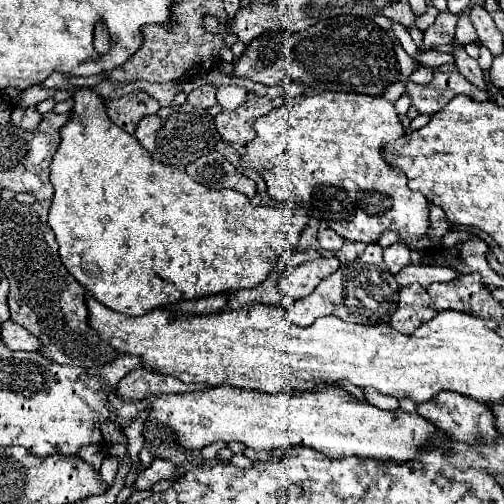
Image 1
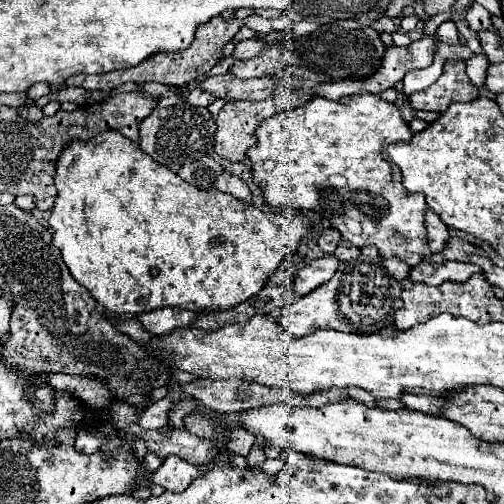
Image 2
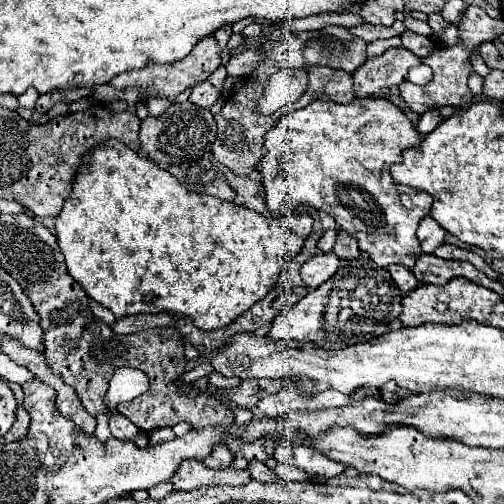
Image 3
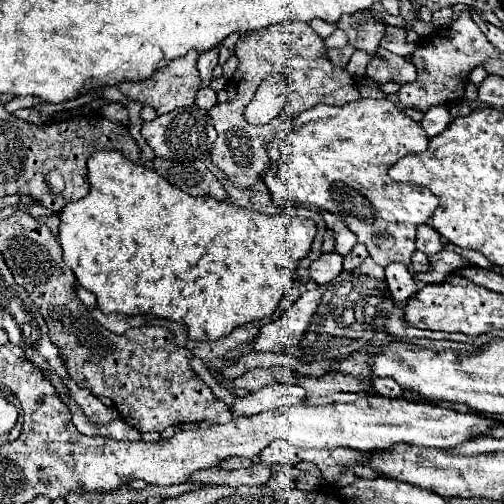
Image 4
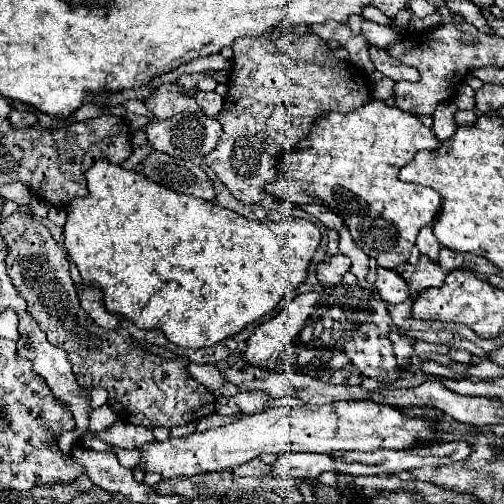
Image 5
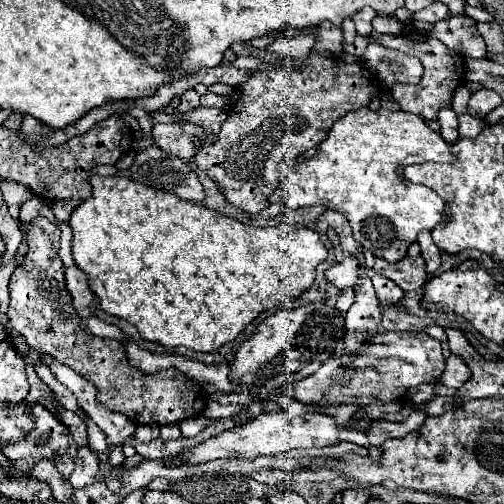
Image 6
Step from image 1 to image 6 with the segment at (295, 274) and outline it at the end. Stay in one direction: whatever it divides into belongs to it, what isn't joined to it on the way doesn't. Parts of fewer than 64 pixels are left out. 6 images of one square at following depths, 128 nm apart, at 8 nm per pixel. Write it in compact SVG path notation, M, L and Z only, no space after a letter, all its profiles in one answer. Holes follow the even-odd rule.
M346 256L344 260L332 264L326 272L326 280L334 284L336 288L346 288L346 286L356 286L356 276L358 276L358 260L352 256Z

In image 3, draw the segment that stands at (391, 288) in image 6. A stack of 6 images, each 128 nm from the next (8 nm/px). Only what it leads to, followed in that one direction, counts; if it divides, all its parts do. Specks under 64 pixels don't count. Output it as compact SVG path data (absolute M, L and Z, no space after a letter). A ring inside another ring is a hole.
M392 264L392 266L388 266L388 272L394 278L394 282L398 284L398 288L402 290L402 294L406 294L406 292L410 292L412 288L418 286L418 280L414 278L414 274L408 268L404 268L404 266Z

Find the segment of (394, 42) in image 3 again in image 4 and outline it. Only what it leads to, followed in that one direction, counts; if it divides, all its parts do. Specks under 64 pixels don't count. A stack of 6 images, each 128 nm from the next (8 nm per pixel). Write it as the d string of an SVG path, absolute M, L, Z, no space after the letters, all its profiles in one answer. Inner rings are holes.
M356 50L347 64L346 69L354 79L359 80L365 74L366 68L371 60L372 56L364 51Z

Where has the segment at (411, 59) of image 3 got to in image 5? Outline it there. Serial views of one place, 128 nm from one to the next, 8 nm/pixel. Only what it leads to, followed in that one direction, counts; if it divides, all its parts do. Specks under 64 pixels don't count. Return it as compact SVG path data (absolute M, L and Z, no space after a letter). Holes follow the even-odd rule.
M370 46L370 58L372 58L372 62L374 62L374 66L376 66L378 72L382 72L384 76L388 76L388 78L392 78L392 80L396 80L396 82L400 82L400 80L410 80L410 82L420 80L420 74L418 74L416 68L402 64L400 60L392 58L392 56L390 56L386 50L382 50L382 48Z

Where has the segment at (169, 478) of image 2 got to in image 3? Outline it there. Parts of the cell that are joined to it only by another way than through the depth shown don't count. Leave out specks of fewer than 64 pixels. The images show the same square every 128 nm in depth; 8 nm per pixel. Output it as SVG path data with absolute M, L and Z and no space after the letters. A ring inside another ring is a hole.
M182 460L174 476L170 478L170 484L176 490L194 490L200 486L216 486L216 484L246 484L250 480L248 470L212 470L206 468L198 460Z

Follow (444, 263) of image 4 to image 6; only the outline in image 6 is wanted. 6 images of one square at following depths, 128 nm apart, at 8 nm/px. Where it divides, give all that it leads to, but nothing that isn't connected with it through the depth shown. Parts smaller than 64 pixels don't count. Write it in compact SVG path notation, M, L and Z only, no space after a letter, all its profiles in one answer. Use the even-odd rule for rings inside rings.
M418 256L418 258L402 258L396 264L390 264L382 258L376 260L374 264L374 272L388 276L390 280L394 280L404 292L414 292L418 288L422 288L422 284L426 284L426 280L430 278L426 274L426 262Z

